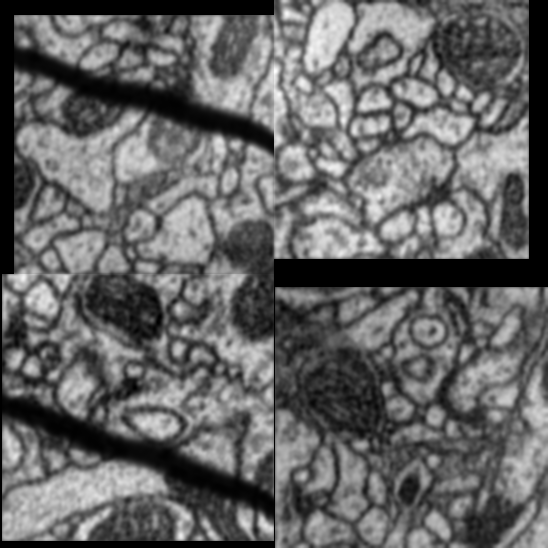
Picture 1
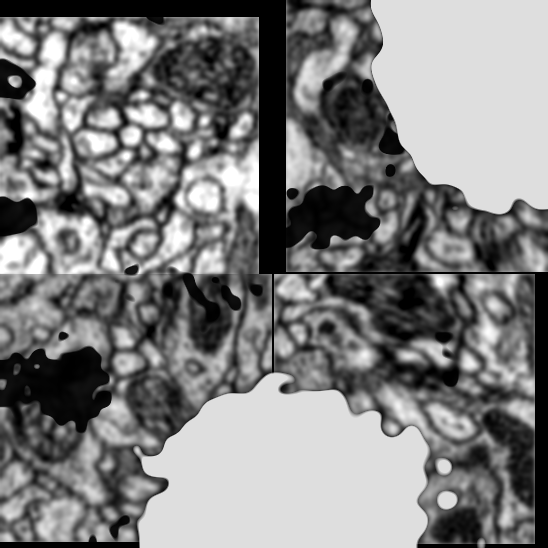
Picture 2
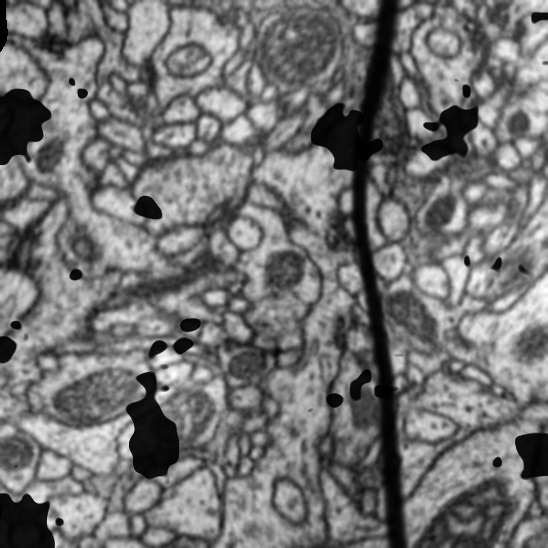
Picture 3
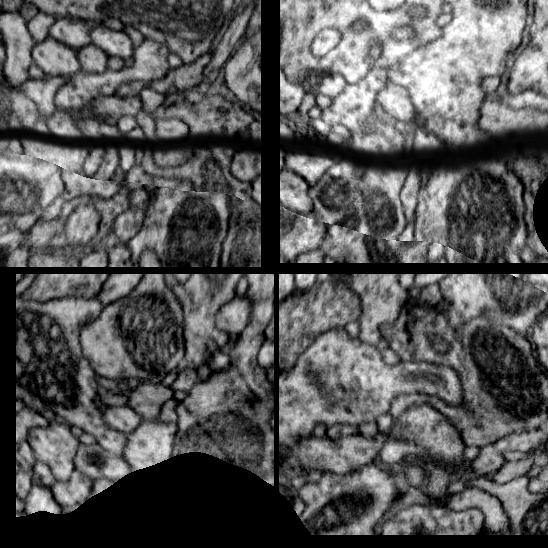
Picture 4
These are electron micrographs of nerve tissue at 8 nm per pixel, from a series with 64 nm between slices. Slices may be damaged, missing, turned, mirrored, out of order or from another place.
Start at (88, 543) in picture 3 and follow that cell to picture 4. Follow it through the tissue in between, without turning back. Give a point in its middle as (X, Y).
(77, 490)

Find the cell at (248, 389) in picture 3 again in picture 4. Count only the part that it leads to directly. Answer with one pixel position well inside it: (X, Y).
(235, 317)

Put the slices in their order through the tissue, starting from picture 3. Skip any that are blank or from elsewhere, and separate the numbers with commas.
3, 1, 2, 4

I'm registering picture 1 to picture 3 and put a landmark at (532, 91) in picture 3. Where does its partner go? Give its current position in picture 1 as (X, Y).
(510, 366)

